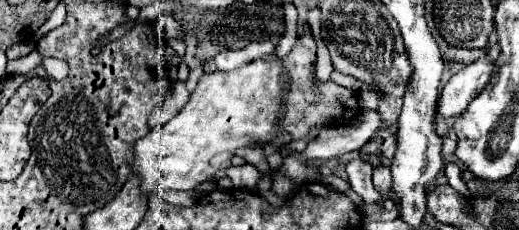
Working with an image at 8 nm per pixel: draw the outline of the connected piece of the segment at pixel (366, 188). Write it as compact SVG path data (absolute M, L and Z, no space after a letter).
M355 158L347 164L349 184L363 198L363 206L359 206L359 212L365 212L367 204L381 200L381 194L373 188L371 172L373 172L373 166L369 162L365 162L363 158Z

